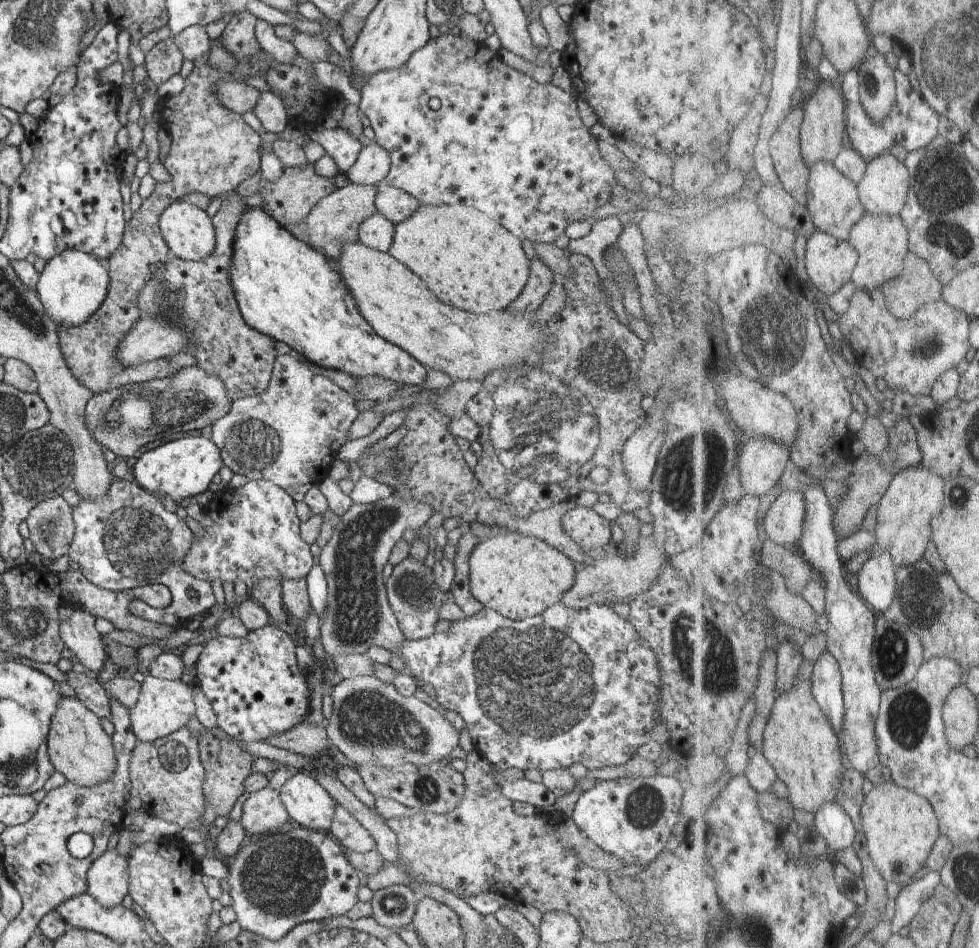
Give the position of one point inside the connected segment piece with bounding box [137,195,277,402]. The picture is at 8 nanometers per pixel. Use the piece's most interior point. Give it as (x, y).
(197, 297)

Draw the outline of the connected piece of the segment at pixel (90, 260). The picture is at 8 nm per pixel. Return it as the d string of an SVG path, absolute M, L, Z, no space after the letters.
M67 248L47 261L39 273L36 294L60 332L65 326L86 322L102 306L110 281L106 262L100 262L92 253Z

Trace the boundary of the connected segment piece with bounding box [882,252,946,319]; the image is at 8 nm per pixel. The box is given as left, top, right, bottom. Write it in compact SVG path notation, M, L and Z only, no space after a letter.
M912 252L904 274L882 288L889 308L901 319L912 318L922 307L943 298L945 285L923 256Z

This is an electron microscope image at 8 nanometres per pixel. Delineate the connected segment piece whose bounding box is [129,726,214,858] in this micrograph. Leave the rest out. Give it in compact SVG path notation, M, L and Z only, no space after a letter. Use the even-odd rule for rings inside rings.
M188 727L152 742L138 742L130 756L130 786L134 793L141 798L142 809L150 813L151 816L171 823L178 823L181 829L196 828L196 824L200 821L201 827L198 828L198 831L204 835L204 844L208 849L205 857L214 857L212 830L204 826L202 822L205 807L203 793L205 770L198 753L198 741Z

